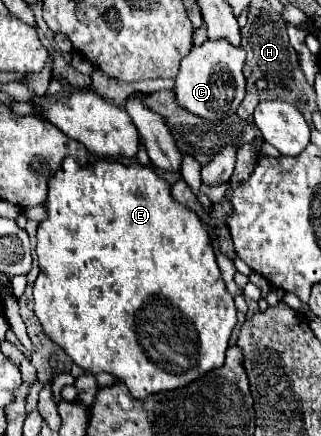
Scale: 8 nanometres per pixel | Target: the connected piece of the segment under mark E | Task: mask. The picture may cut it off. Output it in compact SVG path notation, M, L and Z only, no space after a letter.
M66 157L56 171L56 175L48 183L48 199L46 199L46 219L40 221L37 229L36 255L40 265L40 275L34 283L34 313L40 319L46 335L60 345L82 369L90 373L106 371L126 383L128 391L136 399L144 399L150 393L160 393L168 389L182 387L200 375L222 367L224 353L228 347L228 339L236 325L236 307L234 299L228 293L220 269L216 265L216 255L210 245L210 235L206 225L198 219L198 215L186 205L178 203L170 193L170 183L160 177L150 165L122 165L118 161L94 159L88 165L78 165L76 159Z

